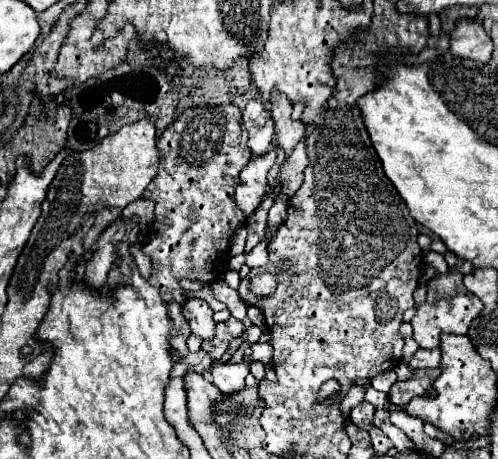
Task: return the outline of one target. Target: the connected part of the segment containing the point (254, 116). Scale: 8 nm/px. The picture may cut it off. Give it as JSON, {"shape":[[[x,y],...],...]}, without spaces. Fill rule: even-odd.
{"shape":[[[258,98],[248,100],[246,108],[242,110],[242,116],[244,116],[242,124],[248,130],[248,146],[252,154],[256,156],[256,154],[268,152],[268,148],[272,146],[274,124],[268,112],[264,112],[264,104]]]}

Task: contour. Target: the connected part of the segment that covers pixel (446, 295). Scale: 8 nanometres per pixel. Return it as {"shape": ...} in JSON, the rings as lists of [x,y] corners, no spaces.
{"shape":[[[448,270],[446,274],[436,274],[428,282],[428,296],[426,300],[416,308],[416,314],[412,318],[414,328],[414,340],[420,348],[438,348],[440,334],[466,334],[472,320],[480,316],[482,312],[482,300],[468,292],[462,284],[462,272]]]}

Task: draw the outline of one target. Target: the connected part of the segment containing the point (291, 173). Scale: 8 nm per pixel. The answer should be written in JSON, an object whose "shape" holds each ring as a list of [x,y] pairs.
{"shape":[[[304,140],[292,150],[292,156],[288,156],[286,164],[280,168],[280,180],[282,180],[282,192],[292,198],[296,190],[302,186],[304,180],[304,168],[308,166],[308,156],[304,148]]]}

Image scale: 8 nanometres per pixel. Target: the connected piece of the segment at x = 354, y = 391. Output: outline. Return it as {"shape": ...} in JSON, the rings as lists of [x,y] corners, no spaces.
{"shape":[[[352,386],[348,396],[344,396],[344,402],[340,402],[340,412],[344,412],[344,416],[350,414],[350,410],[354,406],[358,406],[362,400],[364,400],[364,388],[362,386]]]}

